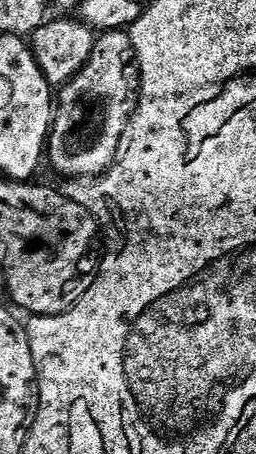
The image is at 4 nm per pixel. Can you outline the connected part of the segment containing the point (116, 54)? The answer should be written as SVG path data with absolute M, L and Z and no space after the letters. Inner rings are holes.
M129 31L121 32L104 32L101 33L94 41L94 49L88 58L88 62L79 71L73 73L78 84L84 86L92 86L92 88L100 88L106 96L110 96L112 100L108 100L108 120L106 120L106 130L100 138L100 144L96 146L94 152L82 152L76 158L70 156L70 146L68 152L64 154L64 134L70 134L72 126L80 120L80 100L76 100L78 96L66 96L61 91L56 96L56 107L54 109L54 123L50 126L50 139L48 144L56 144L56 146L48 146L48 158L60 158L58 162L48 162L49 167L55 173L64 170L64 178L81 178L83 176L99 177L103 172L110 169L110 165L118 158L118 150L122 146L123 139L126 134L124 122L130 120L122 120L128 110L132 110L132 106L138 106L138 102L132 102L132 92L142 91L142 72L138 68L138 55L132 46L132 38ZM126 104L126 112L116 112L116 108Z

